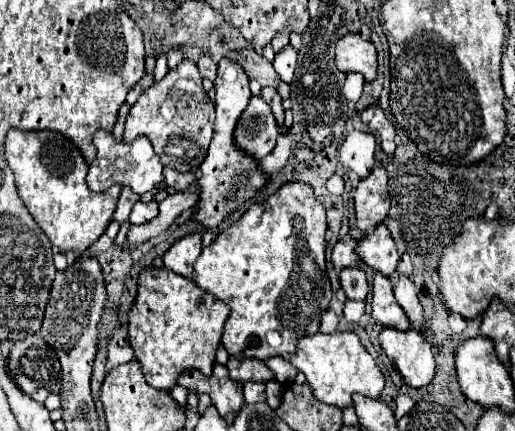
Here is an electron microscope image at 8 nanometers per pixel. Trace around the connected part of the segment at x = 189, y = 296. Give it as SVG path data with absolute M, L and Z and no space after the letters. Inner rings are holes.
M148 268L138 278L138 296L136 304L128 316L128 342L134 350L134 358L142 366L142 374L152 388L170 392L178 376L186 370L200 370L204 376L212 374L214 354L222 338L224 320L228 318L228 306L220 304L214 296L208 296L196 282L168 272L168 268Z

